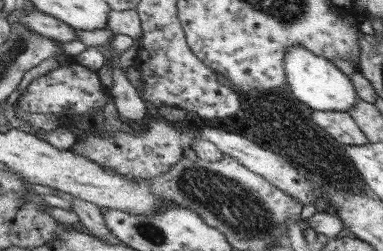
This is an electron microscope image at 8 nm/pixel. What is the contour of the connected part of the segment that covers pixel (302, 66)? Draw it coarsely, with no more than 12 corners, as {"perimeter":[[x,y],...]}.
{"perimeter":[[291,46],[289,90],[319,112],[349,112],[358,96],[333,63]]}

